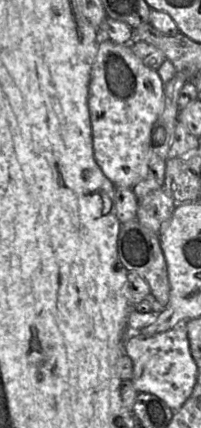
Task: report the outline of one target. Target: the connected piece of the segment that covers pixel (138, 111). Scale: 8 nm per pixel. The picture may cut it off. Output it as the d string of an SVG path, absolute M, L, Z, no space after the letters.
M109 39L99 42L89 83L88 110L91 123L94 159L103 174L112 182L115 187L133 189L146 175L147 163L149 159L151 130L155 121L160 116L163 108L164 85L165 84L162 82L158 72L145 66L142 61L133 53L130 44L117 44Z

